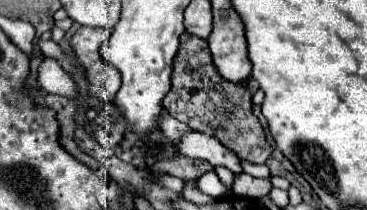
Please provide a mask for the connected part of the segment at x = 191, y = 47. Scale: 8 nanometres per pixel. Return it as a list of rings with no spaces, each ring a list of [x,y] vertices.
[[[189,33],[181,35],[181,47],[175,55],[171,81],[173,87],[163,99],[163,107],[169,111],[169,115],[189,125],[193,131],[217,137],[243,161],[265,163],[271,157],[271,147],[265,141],[263,127],[251,111],[251,95],[245,91],[245,83],[233,85],[219,77],[205,39],[199,39]]]

